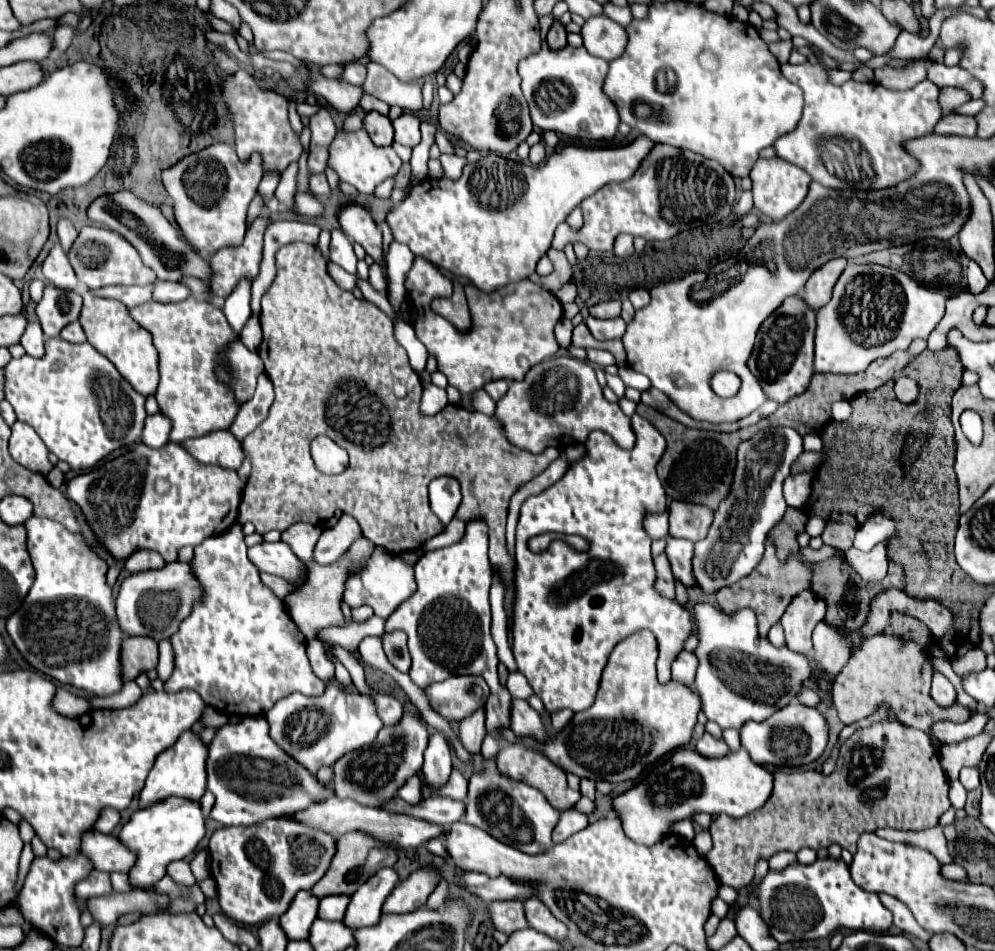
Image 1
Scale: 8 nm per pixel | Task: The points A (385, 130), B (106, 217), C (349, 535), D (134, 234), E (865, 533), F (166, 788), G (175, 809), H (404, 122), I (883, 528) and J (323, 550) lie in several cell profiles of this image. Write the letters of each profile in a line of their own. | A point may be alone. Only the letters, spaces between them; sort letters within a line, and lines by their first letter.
A
B D
C J
E I
F
G
H

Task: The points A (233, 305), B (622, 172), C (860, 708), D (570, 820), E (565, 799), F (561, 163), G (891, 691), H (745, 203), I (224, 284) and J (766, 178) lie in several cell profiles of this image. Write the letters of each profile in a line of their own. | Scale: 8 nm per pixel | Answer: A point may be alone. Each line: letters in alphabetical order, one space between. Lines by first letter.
A
B F
C G
D
E
H
I
J

